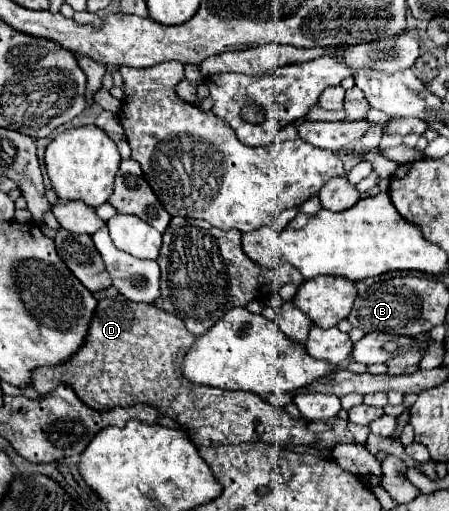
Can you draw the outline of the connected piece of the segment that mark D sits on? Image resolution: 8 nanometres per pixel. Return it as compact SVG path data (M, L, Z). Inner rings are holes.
M107 297L97 303L95 315L89 323L89 331L81 349L71 355L65 363L55 367L37 367L31 371L31 387L37 393L49 393L53 385L61 381L67 383L75 395L93 409L109 409L109 407L131 407L137 403L155 405L163 415L175 419L187 433L193 437L195 445L221 445L231 439L231 443L247 443L247 441L271 441L281 445L311 445L317 441L315 433L305 429L301 419L293 419L289 413L273 407L269 401L261 399L251 391L223 391L205 385L193 385L181 377L181 357L189 345L193 345L195 335L191 335L183 321L171 313L165 313L149 303L131 303L121 297Z

